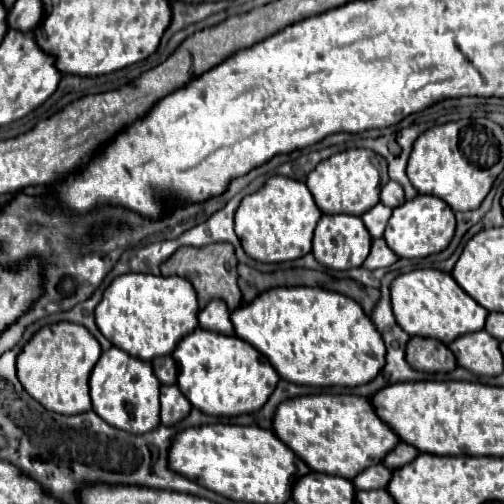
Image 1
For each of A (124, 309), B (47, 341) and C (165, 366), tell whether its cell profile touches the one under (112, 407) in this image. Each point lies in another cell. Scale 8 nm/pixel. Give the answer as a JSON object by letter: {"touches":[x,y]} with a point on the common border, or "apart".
{"A":{"touches":[130,353]},"B":{"touches":[89,378]},"C":{"touches":[154,373]}}

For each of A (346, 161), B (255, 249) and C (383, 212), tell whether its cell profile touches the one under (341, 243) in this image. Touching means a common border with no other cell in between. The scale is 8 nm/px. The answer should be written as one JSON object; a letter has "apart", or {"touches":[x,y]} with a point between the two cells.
{"A":{"touches":[343,213]},"B":{"touches":[313,232]},"C":{"touches":[365,227]}}

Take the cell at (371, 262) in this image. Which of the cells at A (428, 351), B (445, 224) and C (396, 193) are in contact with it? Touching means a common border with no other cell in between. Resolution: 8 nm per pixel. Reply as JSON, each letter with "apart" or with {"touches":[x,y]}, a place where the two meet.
{"A":"apart","B":{"touches":[390,248]},"C":"apart"}

